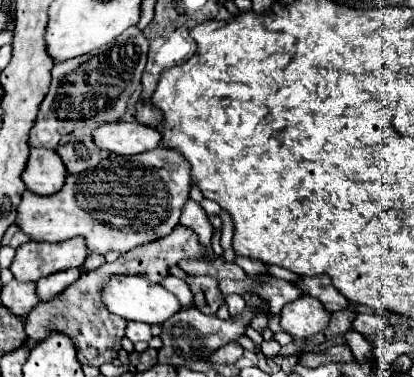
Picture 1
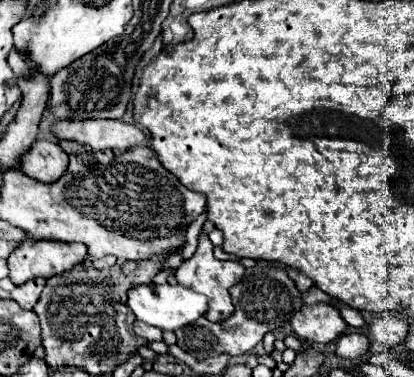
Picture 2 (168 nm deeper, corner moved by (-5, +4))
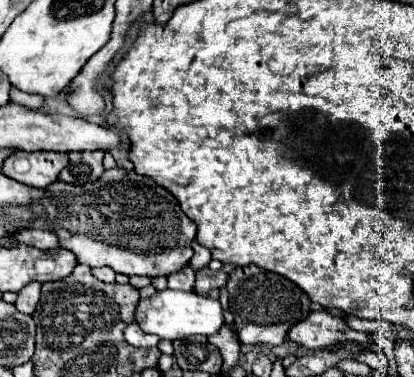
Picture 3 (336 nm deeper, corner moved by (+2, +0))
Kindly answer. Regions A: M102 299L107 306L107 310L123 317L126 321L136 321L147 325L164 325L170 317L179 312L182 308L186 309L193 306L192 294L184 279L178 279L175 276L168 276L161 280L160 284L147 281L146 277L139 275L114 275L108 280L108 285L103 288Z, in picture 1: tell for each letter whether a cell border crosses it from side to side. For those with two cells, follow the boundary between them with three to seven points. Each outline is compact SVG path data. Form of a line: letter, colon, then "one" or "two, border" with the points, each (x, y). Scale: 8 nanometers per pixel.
A: two, border (160, 284), (175, 295), (182, 307)

